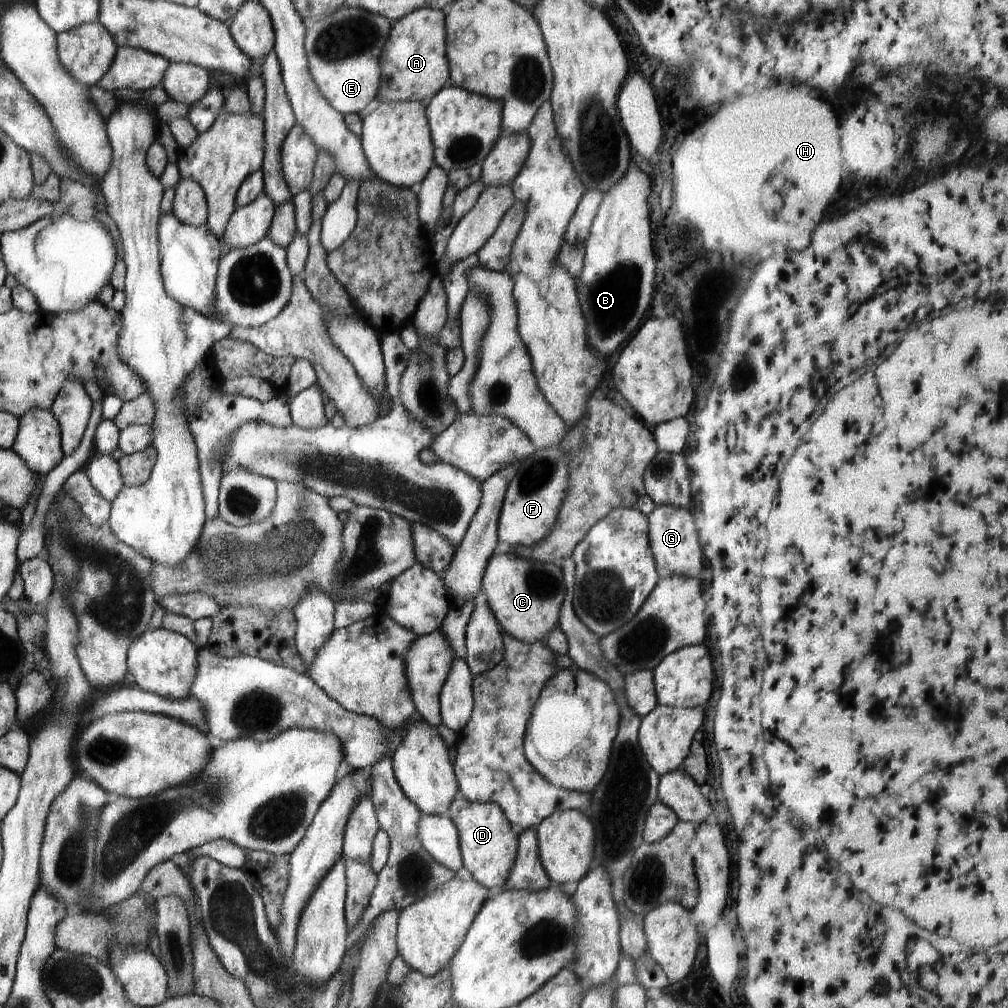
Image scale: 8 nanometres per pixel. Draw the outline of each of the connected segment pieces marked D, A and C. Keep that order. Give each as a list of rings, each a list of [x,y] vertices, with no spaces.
[[[458,795],[452,802],[447,817],[458,830],[463,858],[462,870],[484,888],[502,888],[510,878],[512,866],[516,862],[519,841],[518,831],[504,816],[502,809],[496,803],[470,802]]]
[[[421,8],[391,23],[390,40],[383,52],[382,76],[378,86],[381,102],[404,100],[427,103],[450,78],[446,55],[445,11]]]
[[[510,553],[494,554],[482,576],[482,594],[503,631],[526,644],[543,640],[559,626],[560,608],[566,598],[561,567],[538,560],[524,560]]]

